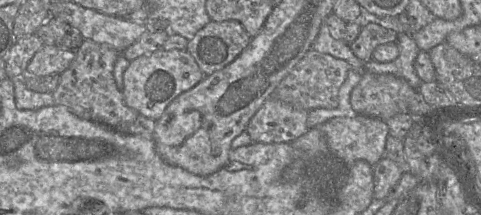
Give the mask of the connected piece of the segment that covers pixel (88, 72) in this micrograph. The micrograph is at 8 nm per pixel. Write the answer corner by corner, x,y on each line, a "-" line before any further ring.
84,39
75,50
70,66
60,74
59,84
52,92
55,104
65,106
81,119
100,123
122,134
154,139
156,121
128,107
117,88
113,71
119,55
120,52
108,45

